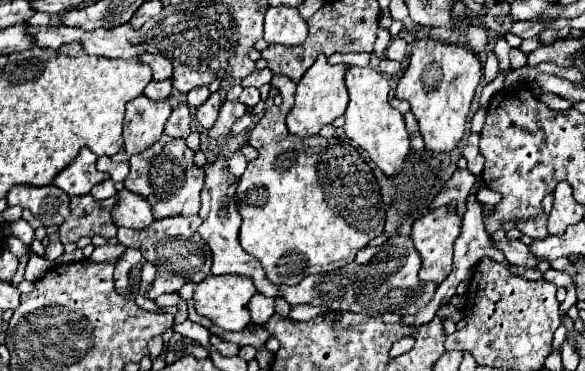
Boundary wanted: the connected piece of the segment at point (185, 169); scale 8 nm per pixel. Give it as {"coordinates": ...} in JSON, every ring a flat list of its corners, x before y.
{"coordinates":[[162,133,142,155,132,155,130,173,124,179,128,191,142,195,154,209,156,219,174,215,196,215,200,211,200,187,204,187,204,171,194,163,194,151,184,139,174,139]]}

